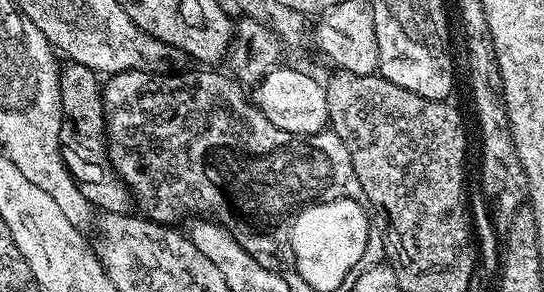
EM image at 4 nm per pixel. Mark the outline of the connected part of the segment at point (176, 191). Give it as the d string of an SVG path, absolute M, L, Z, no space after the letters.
M128 70L115 72L109 77L110 81L102 84L102 109L106 112L106 159L109 167L130 188L130 194L137 211L147 220L155 224L173 225L174 220L181 218L185 212L198 212L201 208L210 208L209 215L230 232L236 240L252 256L263 264L265 270L274 274L284 274L288 270L288 250L290 240L294 240L294 230L298 220L322 206L330 206L336 202L366 202L364 186L360 186L360 178L356 178L356 170L352 166L352 158L340 142L338 135L333 130L323 130L311 136L292 134L288 130L280 130L280 126L272 126L268 118L264 118L261 110L248 99L248 92L242 84L222 70L198 70L202 72L182 72L179 76L157 76L157 71Z

